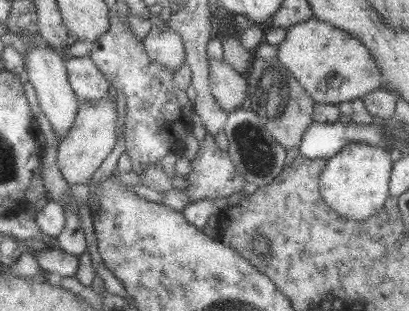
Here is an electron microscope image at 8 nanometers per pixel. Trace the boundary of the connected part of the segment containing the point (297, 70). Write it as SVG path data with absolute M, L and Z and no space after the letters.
M315 17L287 28L277 59L317 102L341 104L363 98L383 85L383 74L368 47L350 33Z

